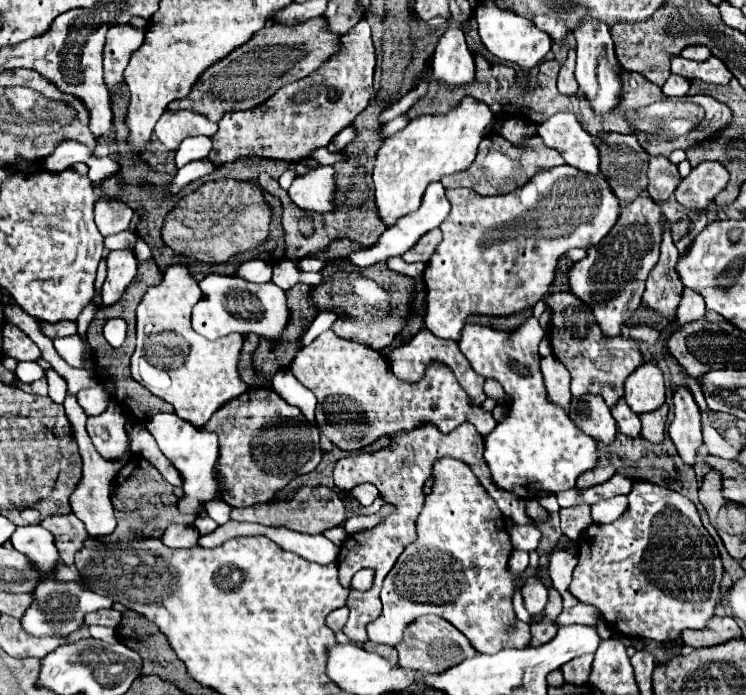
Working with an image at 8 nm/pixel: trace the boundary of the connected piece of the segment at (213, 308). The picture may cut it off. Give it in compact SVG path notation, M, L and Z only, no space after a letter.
M209 274L199 282L199 286L203 298L193 308L193 330L197 330L201 336L217 340L221 336L227 336L229 332L239 332L243 336L253 332L259 338L279 344L283 330L289 322L289 308L285 292L273 282L251 284L237 276Z

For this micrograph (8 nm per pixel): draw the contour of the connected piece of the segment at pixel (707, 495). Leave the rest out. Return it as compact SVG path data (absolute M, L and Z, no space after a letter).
M709 470L703 478L703 484L699 488L699 500L705 506L709 520L715 520L717 512L721 510L721 506L729 504L729 500L721 494L721 472L717 470Z

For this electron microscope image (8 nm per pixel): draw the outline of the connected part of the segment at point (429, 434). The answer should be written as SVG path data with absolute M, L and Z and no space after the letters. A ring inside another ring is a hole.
M469 422L457 426L449 434L441 434L435 426L423 426L423 428L411 430L409 434L395 434L391 438L391 448L385 448L381 452L357 454L357 456L351 454L347 458L341 458L335 464L335 470L333 470L335 486L341 492L349 494L351 488L355 488L363 482L371 482L371 484L377 486L379 496L383 498L383 504L393 504L395 506L395 512L385 516L381 520L381 524L377 524L375 528L369 528L369 530L363 530L363 532L357 532L357 534L349 534L349 536L341 526L323 532L323 536L329 538L337 546L347 538L341 544L341 554L339 554L337 562L339 562L339 580L341 580L343 586L349 588L349 598L347 598L349 620L347 620L343 632L351 640L365 642L367 640L365 626L369 622L373 622L375 618L379 618L379 614L381 614L381 600L379 600L381 582L389 574L389 570L393 568L393 564L397 562L397 558L405 550L405 546L411 544L413 538L417 538L415 536L415 522L417 522L417 516L419 516L419 512L423 508L423 500L425 500L423 484L431 476L433 462L437 458L443 458L443 456L453 456L453 458L465 462L467 466L471 466L471 470L481 480L481 484L485 486L489 496L499 504L501 512L505 516L513 518L515 524L529 524L529 518L525 514L525 502L521 502L521 498L513 498L513 494L509 494L505 490L497 490L497 486L493 486L493 482L489 478L489 468L485 466L485 458L483 458L483 436L477 434L475 426L469 424ZM361 568L371 568L375 572L373 586L367 592L357 592L357 590L351 588L351 578Z

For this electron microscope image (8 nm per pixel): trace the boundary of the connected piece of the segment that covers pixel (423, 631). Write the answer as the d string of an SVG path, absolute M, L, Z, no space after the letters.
M429 614L415 618L403 632L403 640L395 646L399 652L399 664L401 666L413 666L417 670L429 670L429 672L441 672L449 666L455 666L457 662L463 662L465 658L473 658L477 652L473 646L469 646L469 640L449 622L445 622L441 616Z

